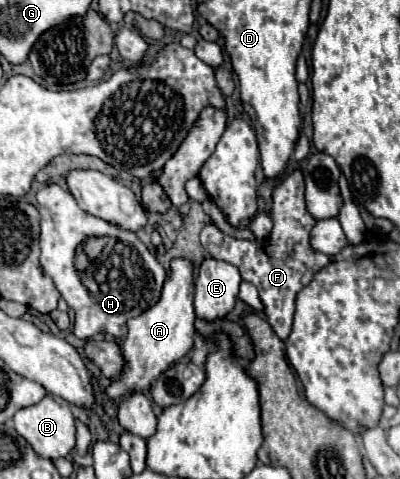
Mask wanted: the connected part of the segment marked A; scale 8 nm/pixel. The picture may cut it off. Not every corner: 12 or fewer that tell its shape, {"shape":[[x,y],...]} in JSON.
{"shape":[[171,261],[155,307],[127,321],[111,401],[145,393],[195,337],[193,267]]}

